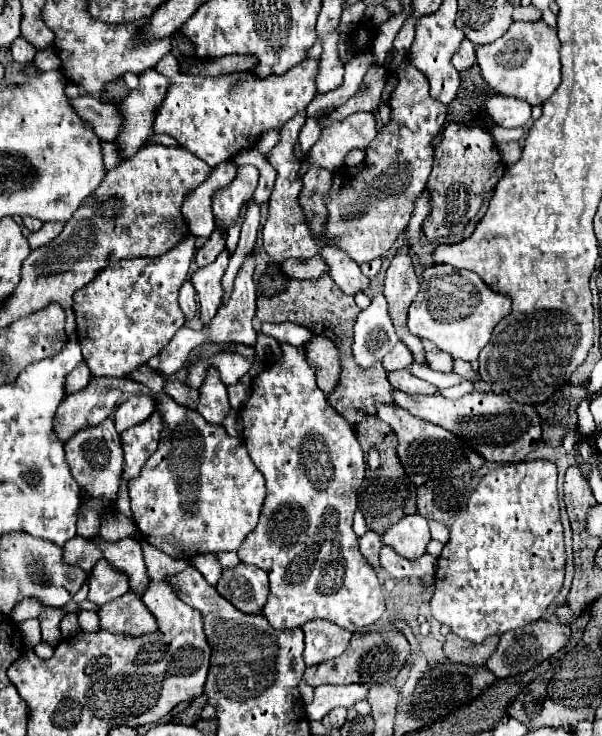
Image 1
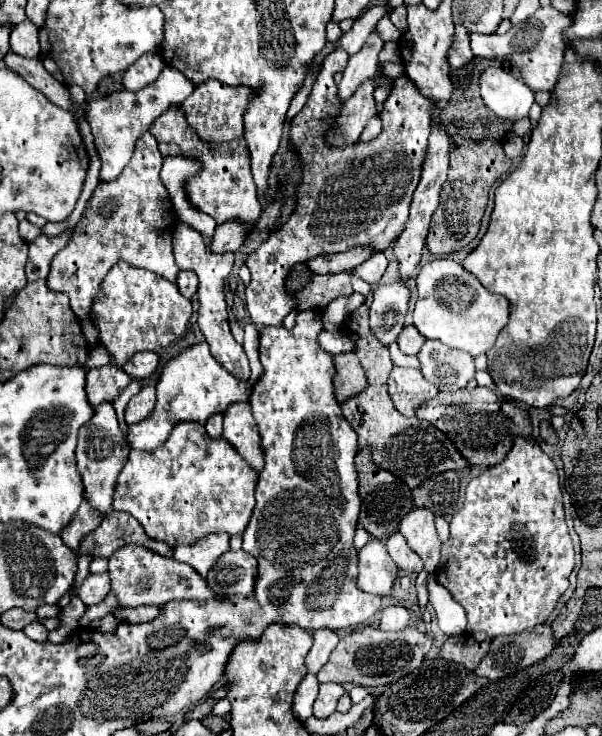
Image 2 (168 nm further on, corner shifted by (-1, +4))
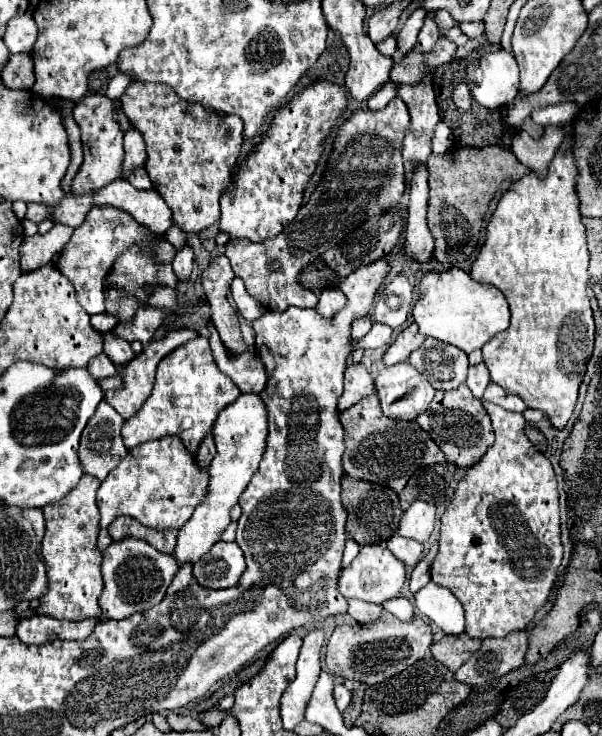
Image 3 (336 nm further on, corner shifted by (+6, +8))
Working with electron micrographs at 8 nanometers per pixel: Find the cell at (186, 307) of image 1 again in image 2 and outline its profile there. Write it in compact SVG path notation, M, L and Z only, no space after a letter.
M179 271L177 285L185 297L191 297L197 291L197 275L193 271Z

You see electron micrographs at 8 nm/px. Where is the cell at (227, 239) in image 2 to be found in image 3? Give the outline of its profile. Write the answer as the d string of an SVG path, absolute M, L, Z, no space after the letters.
M316 81L304 87L304 91L292 97L292 103L276 113L252 155L238 165L230 191L220 197L220 231L228 233L230 239L264 241L276 237L296 217L304 187L320 159L322 143L346 103L348 97L342 87L330 81Z

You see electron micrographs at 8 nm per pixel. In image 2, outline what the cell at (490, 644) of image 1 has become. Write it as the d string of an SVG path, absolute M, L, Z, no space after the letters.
M467 633L465 635L453 635L443 643L441 657L447 661L461 663L467 669L475 669L481 663L481 659L485 657L485 653L489 651L489 643L491 641L479 643Z

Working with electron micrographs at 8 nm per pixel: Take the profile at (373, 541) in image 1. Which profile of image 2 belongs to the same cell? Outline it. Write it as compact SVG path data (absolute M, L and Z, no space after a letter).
M369 539L369 543L359 551L359 577L357 587L365 593L389 597L393 581L397 579L397 565L385 549L385 541Z

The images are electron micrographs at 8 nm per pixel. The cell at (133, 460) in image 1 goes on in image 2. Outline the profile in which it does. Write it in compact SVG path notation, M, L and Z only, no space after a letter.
M205 341L197 343L165 363L157 383L157 405L147 419L127 429L127 441L131 449L157 449L167 441L169 433L179 421L195 421L205 425L209 415L225 413L231 403L247 401L253 389L249 385L251 383L237 381L233 375L229 375L229 371L225 371L225 367L219 365Z

